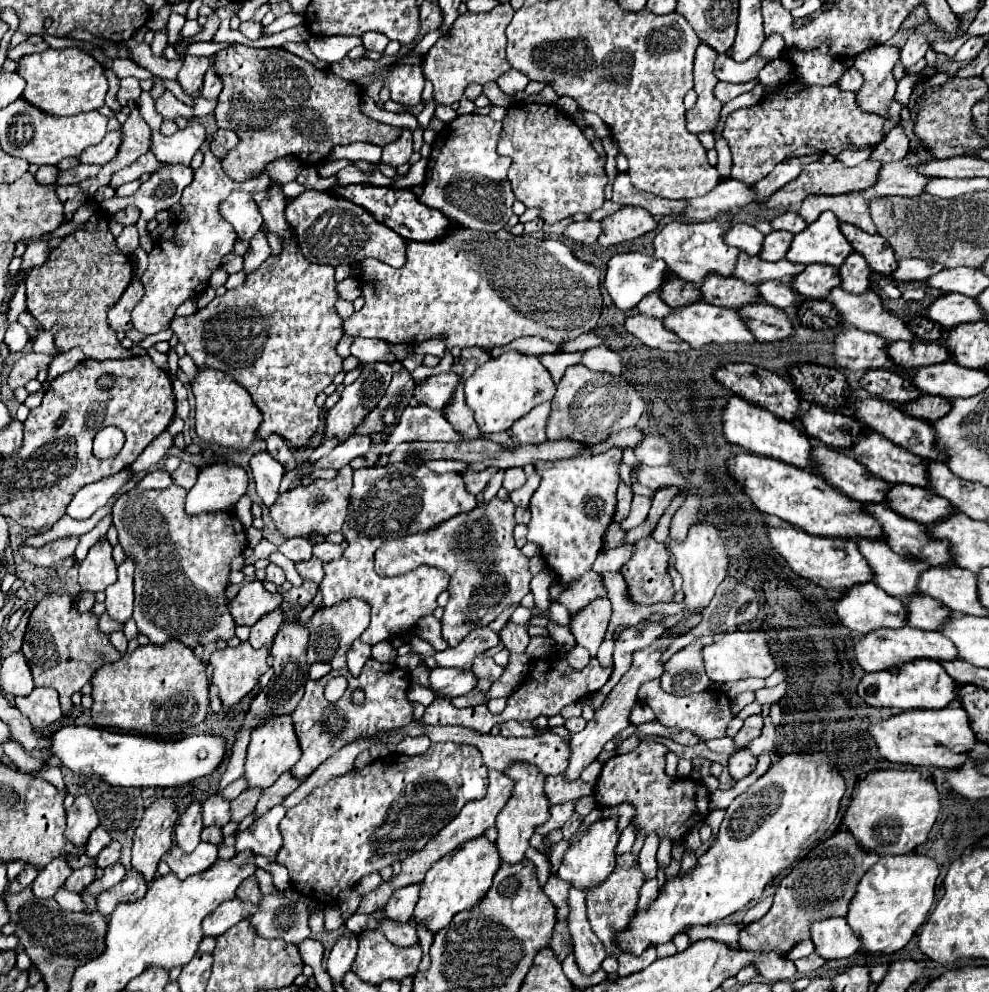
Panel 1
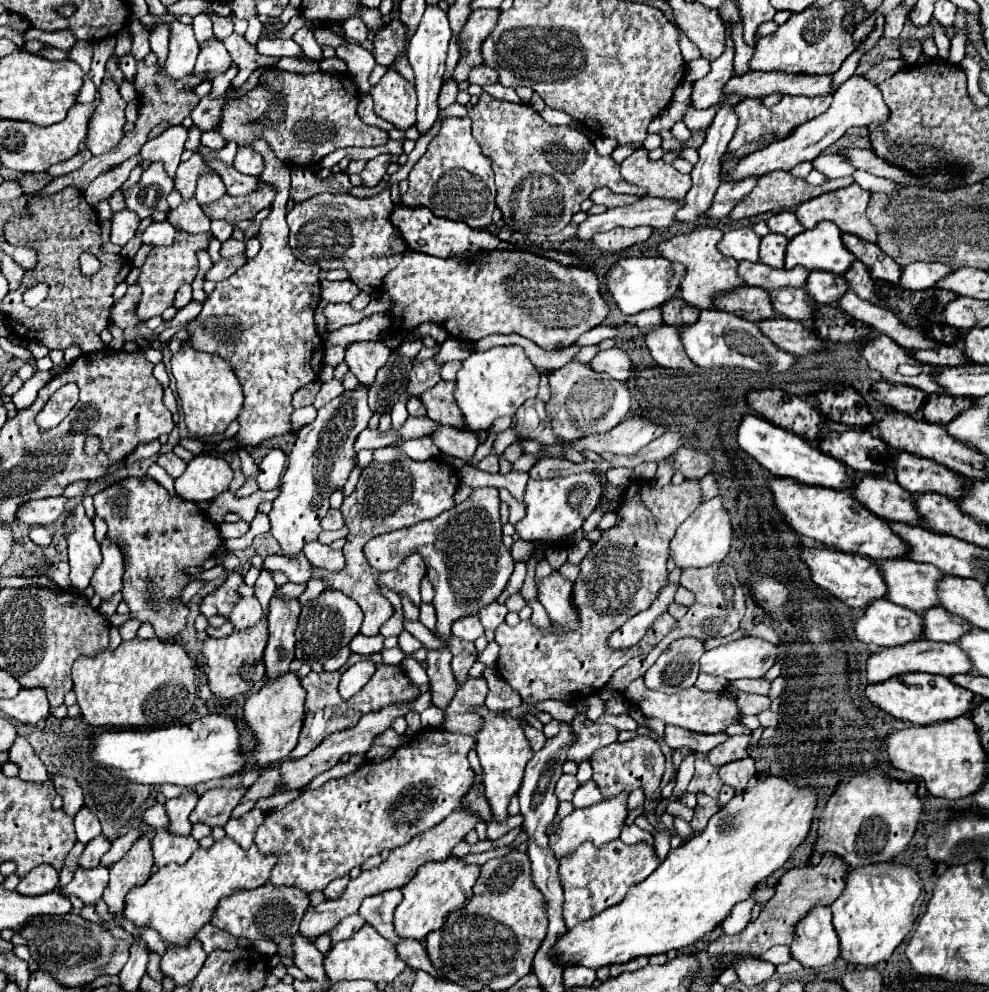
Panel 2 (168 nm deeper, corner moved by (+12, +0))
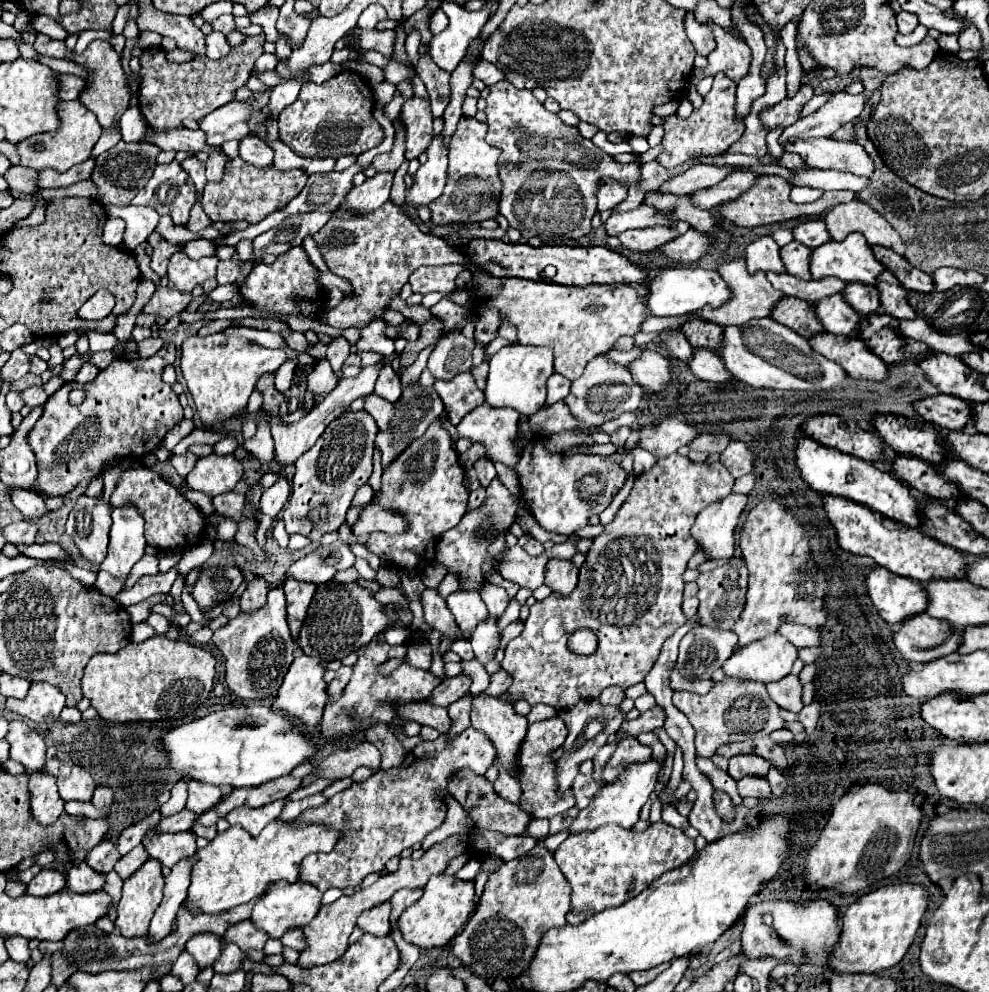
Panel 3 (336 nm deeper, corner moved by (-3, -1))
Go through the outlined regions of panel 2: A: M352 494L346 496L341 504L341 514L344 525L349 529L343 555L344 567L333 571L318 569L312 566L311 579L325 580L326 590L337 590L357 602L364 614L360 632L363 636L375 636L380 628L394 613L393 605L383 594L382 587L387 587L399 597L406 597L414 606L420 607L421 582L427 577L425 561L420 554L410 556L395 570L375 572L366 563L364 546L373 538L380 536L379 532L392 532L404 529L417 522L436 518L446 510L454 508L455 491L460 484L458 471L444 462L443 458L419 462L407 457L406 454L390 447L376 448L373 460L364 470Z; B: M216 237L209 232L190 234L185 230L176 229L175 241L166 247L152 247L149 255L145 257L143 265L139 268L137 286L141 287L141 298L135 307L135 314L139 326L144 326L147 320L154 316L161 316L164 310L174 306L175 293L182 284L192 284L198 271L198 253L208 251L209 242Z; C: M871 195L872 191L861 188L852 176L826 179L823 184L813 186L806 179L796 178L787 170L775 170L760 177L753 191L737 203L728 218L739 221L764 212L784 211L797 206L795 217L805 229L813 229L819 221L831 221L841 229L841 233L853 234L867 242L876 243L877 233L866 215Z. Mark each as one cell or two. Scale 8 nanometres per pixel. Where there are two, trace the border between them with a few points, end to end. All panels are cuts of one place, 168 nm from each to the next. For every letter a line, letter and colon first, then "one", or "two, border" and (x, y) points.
A: one
B: one
C: two, border (853, 183), (811, 197), (797, 206)

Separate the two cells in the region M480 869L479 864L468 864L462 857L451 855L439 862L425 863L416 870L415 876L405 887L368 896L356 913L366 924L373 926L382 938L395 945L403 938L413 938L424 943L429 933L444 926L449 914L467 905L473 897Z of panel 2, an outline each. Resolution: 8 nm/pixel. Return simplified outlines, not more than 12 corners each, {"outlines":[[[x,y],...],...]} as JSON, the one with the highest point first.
{"outlines":[[[423,864],[401,888],[400,938],[424,943],[473,897],[481,865]],[[400,889],[365,898],[356,913],[397,945],[394,912]]]}

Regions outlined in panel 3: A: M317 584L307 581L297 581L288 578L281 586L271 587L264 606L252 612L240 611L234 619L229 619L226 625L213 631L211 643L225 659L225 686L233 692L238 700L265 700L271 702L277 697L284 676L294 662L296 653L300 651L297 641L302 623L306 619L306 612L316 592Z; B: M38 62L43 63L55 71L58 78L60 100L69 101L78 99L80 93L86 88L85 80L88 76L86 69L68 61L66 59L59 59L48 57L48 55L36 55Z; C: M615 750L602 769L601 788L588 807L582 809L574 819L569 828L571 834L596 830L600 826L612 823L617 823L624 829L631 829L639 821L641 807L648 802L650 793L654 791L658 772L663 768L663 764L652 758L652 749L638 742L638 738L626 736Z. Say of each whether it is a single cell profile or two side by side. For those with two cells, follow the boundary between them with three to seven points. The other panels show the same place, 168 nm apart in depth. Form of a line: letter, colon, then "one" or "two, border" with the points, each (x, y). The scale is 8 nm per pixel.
A: two, border (281, 585), (286, 602), (286, 622), (291, 636), (296, 639)
B: two, border (57, 74), (59, 72), (70, 72), (85, 79)
C: two, border (651, 758), (644, 762), (636, 762), (629, 765), (615, 778), (603, 783)

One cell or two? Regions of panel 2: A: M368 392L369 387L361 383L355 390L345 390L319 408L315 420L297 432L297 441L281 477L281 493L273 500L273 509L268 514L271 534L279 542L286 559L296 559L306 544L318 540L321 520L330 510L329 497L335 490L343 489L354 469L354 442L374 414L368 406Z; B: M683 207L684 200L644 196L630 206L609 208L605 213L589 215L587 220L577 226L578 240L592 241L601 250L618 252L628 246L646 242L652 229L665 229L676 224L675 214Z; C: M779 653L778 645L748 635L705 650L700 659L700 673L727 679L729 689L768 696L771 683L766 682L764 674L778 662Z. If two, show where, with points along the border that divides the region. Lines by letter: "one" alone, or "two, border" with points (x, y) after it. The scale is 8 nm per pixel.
A: one
B: two, border (652, 228), (649, 225), (631, 227), (618, 225), (607, 231), (596, 233), (592, 240)
C: two, border (763, 677), (736, 678), (728, 681)

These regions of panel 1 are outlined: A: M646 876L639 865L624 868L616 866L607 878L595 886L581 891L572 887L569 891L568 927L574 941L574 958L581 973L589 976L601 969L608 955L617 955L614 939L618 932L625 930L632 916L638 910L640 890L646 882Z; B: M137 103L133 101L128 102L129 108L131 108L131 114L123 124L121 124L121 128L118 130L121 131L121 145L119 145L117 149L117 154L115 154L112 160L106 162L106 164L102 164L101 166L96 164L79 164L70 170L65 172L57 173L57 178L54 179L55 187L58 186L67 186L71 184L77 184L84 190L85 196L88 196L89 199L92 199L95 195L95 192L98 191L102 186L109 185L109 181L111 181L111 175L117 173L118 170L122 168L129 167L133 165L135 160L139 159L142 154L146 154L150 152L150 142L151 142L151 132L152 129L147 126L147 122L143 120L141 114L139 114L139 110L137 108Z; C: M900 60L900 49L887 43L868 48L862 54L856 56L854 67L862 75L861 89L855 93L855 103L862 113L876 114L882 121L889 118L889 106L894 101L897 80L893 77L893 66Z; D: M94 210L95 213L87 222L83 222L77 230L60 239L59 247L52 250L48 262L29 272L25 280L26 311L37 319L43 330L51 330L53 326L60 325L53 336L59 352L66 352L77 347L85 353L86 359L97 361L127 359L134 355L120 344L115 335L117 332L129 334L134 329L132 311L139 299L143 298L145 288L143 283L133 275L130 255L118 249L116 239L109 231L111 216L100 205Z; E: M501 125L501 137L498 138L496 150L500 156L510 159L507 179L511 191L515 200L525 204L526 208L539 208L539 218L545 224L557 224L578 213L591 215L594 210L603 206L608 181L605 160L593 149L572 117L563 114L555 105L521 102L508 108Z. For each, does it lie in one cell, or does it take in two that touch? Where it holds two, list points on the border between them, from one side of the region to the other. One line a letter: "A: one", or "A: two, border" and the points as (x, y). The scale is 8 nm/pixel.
A: two, border (584, 891), (586, 919), (608, 954)
B: two, border (101, 166), (95, 175), (83, 179), (77, 184)
C: one
D: two, border (134, 277), (107, 313), (108, 324), (116, 332)
E: one

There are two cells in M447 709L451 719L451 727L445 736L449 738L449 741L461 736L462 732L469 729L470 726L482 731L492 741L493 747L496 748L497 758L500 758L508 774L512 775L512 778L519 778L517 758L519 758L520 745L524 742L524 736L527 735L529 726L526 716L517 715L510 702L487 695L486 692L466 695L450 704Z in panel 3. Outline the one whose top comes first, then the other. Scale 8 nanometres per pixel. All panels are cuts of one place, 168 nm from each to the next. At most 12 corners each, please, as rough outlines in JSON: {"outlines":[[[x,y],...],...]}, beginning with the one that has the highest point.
{"outlines":[[[472,693],[471,727],[486,734],[505,770],[517,758],[529,726],[510,702]],[[471,694],[449,705],[449,741],[471,726]]]}

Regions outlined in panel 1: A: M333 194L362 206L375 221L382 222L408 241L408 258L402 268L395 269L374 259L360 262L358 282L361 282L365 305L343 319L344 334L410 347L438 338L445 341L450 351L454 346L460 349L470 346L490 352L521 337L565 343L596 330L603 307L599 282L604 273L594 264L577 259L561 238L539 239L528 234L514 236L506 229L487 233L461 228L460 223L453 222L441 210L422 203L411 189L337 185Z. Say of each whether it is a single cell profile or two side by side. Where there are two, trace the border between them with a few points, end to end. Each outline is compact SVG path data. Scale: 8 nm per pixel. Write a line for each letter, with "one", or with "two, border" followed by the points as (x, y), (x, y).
A: two, border (460, 228), (434, 243), (408, 241)

